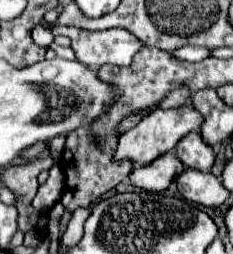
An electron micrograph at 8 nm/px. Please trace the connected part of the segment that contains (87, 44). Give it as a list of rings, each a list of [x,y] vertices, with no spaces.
[[[55,27],[53,35],[69,37],[76,60],[85,63],[93,71],[105,63],[129,67],[133,63],[133,55],[143,49],[143,43],[127,29],[92,32],[75,27]]]

